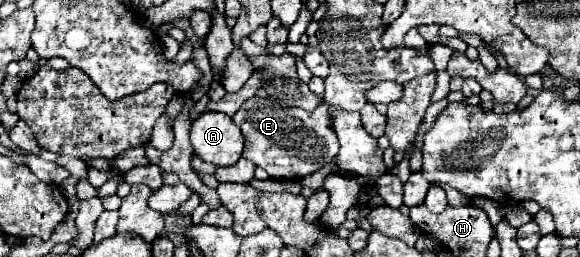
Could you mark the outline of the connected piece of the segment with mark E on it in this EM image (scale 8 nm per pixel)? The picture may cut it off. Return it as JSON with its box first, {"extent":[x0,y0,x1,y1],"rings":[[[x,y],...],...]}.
{"extent":[232,97,338,179],"rings":[[[272,97],[248,99],[232,117],[232,121],[242,129],[246,137],[246,147],[242,157],[250,159],[254,165],[268,171],[274,179],[304,179],[306,175],[316,173],[320,167],[334,163],[338,155],[338,137],[330,125],[328,103],[320,103],[312,113],[288,107]]]}

